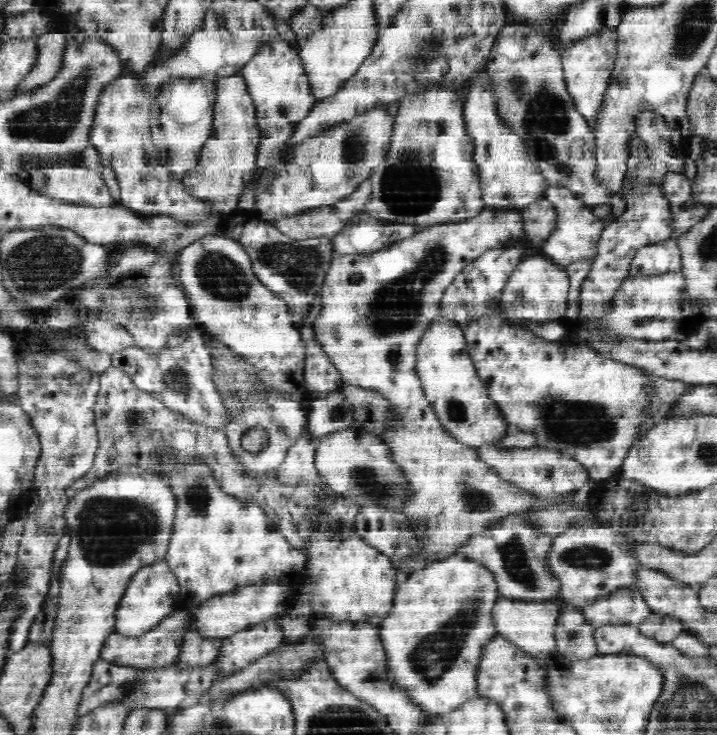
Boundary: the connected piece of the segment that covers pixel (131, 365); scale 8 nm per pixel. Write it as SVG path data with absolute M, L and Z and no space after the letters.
M200 328L194 329L187 339L174 341L169 349L152 357L135 344L111 354L111 364L124 369L137 383L138 388L153 392L174 412L179 412L189 421L212 428L228 428L233 423L232 408L226 406L224 395L218 392L215 380L213 356L204 344Z

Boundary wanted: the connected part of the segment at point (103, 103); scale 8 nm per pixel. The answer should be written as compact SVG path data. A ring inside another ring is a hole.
M125 69L102 86L96 104L89 144L102 155L104 164L110 165L118 175L121 196L119 204L146 216L164 215L180 222L200 223L215 213L214 206L205 199L191 196L183 184L172 178L168 169L160 164L159 154L151 139L151 102L146 90L134 75Z

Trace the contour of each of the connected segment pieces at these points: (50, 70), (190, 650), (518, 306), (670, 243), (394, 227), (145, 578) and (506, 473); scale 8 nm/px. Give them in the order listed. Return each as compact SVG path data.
M63 30L39 36L39 53L37 63L30 72L15 85L14 92L29 93L44 87L61 74L65 63L66 40Z
M189 626L184 635L181 663L179 669L194 665L208 665L219 657L226 636L206 636L197 626Z
M546 254L526 256L514 269L501 291L502 304L506 305L506 320L514 324L515 317L524 320L557 320L564 318L570 277L567 265L560 264Z
M673 238L640 248L632 259L629 272L678 272L679 265L680 252Z
M372 213L356 214L330 238L332 253L337 257L354 252L372 253L378 251L380 246L387 247L404 237L410 237L414 228L416 226L412 224L388 222L382 217L374 217Z
M165 560L142 567L128 583L117 610L115 632L122 636L138 636L154 628L162 617L173 611L174 596L178 594L179 584L175 574Z
M486 443L480 446L482 457L486 458L497 472L501 473L506 480L512 480L514 484L521 485L522 488L530 489L538 496L553 497L558 500L566 492L572 492L578 488L586 476L589 476L587 470L576 460L563 456L558 452L540 447L530 447L513 449L514 452L502 452L498 447L488 447Z

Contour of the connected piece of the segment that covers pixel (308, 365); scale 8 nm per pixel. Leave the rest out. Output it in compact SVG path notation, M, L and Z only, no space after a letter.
M316 338L307 342L305 358L305 377L309 381L309 388L317 389L317 396L326 396L331 389L343 388L344 384L339 378L328 355L321 349Z

